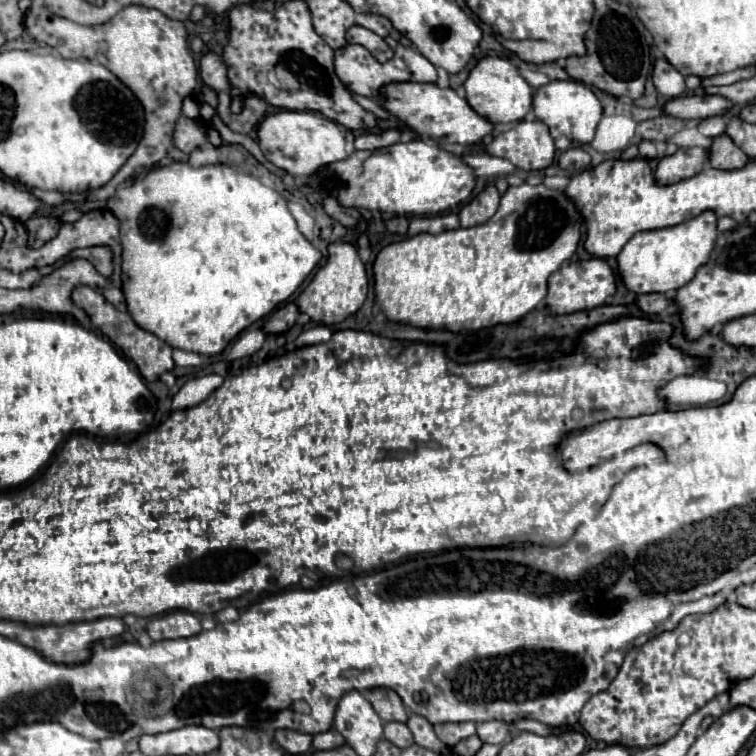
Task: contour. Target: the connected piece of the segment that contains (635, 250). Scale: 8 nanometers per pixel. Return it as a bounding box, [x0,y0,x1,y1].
[619,210,717,294]

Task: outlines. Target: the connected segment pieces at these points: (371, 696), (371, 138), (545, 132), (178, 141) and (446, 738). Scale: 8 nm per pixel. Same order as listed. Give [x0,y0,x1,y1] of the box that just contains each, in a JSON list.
[[365,688,407,722],[354,128,399,152],[485,120,555,172],[173,116,207,154],[435,722,475,748]]

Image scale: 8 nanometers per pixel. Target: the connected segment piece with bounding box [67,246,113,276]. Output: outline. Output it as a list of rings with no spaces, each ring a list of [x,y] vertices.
[[[95,246],[75,250],[67,258],[87,258],[103,276],[109,276],[113,270],[111,264],[111,250],[107,246]]]

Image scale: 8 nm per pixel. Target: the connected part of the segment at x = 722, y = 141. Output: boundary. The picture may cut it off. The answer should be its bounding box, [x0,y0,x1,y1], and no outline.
[709,134,747,170]

